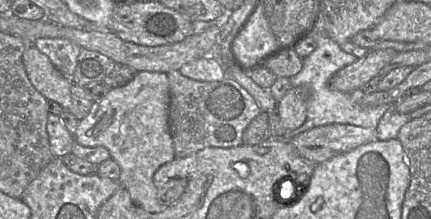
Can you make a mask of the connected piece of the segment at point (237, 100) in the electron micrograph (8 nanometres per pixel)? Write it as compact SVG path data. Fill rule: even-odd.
M179 70L166 73L169 80L169 128L176 158L204 148L231 148L242 144L242 135L262 111L255 99L233 78L203 82L183 76Z

